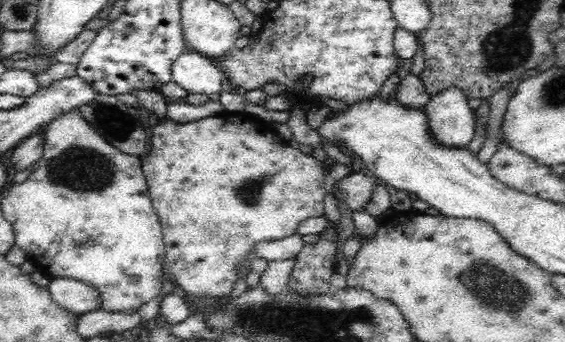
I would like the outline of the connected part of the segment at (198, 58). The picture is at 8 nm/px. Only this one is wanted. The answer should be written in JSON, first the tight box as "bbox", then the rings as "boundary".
{"bbox":[171,49,223,94],"boundary":[[[186,49],[171,62],[171,80],[189,94],[221,93],[223,76],[208,57]]]}

